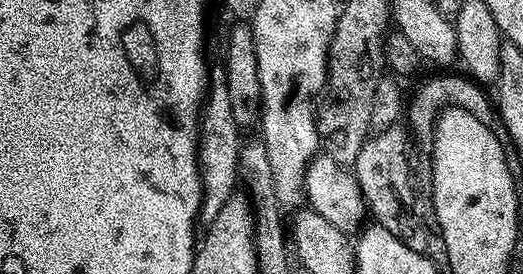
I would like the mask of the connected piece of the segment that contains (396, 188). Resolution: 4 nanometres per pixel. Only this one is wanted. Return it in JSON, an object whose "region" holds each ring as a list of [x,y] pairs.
{"region":[[[402,124],[390,125],[387,129],[378,130],[368,136],[363,150],[353,163],[353,172],[363,192],[366,208],[374,220],[385,231],[397,235],[405,247],[418,253],[427,253],[427,233],[415,214],[415,205],[411,202],[411,169],[407,166],[407,133]]]}

